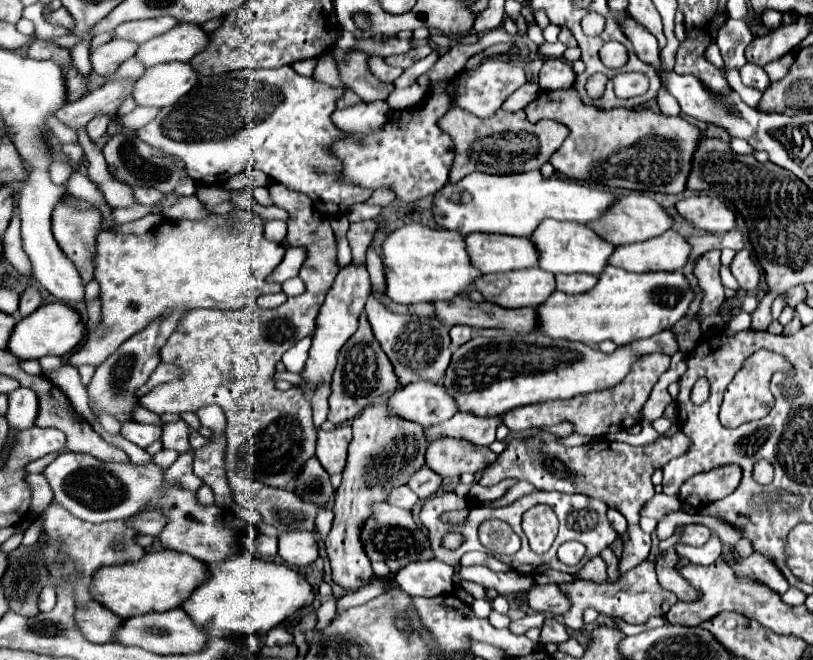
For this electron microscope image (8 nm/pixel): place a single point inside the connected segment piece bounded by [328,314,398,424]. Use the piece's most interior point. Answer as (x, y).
(364, 374)

